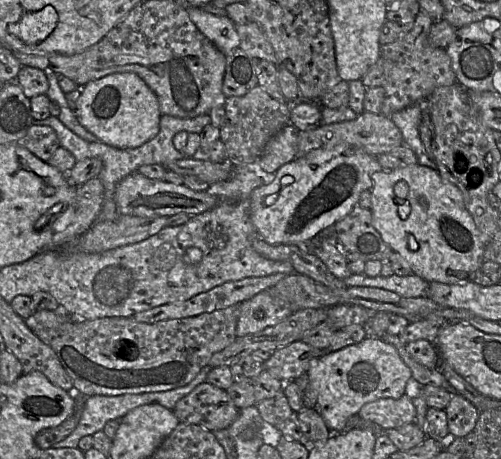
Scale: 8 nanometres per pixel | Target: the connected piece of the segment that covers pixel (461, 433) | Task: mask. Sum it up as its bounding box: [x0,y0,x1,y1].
[445,393,480,438]

